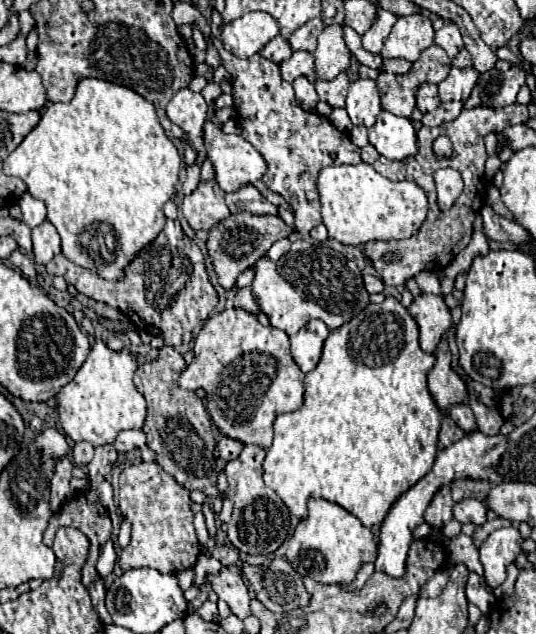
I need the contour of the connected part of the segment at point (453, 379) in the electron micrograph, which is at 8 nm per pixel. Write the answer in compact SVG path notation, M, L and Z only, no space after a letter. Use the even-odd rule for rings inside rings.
M446 338L440 340L434 356L436 356L436 364L428 372L428 390L436 400L438 408L446 412L450 404L468 402L468 388L450 366L450 348Z

